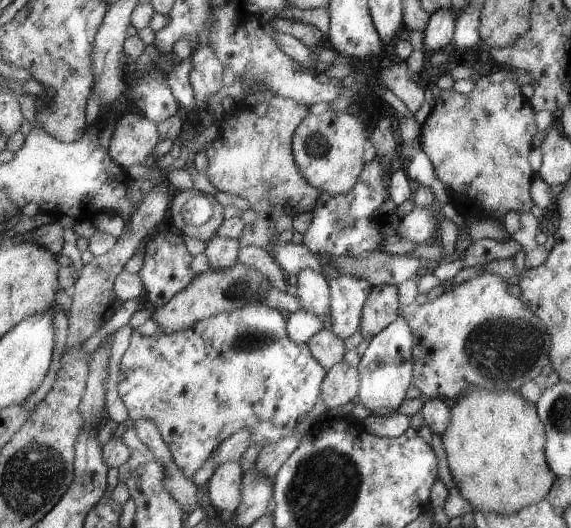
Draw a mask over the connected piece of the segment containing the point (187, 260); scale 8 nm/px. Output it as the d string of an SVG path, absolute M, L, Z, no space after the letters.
M170 228L167 232L158 233L151 238L144 245L146 247L144 250L146 263L139 275L144 283L144 304L158 310L165 307L176 295L179 295L180 291L184 291L194 281L196 273L192 271L191 267L194 256L188 250L183 234L178 235L175 230Z

